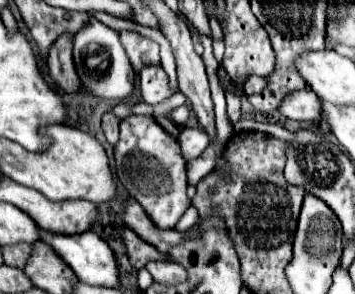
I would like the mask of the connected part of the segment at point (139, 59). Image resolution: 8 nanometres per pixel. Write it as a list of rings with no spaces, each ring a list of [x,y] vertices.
[[[119,31],[119,39],[127,51],[127,57],[129,57],[135,73],[139,73],[147,65],[161,65],[159,63],[159,45],[155,41],[143,37],[135,31]]]

